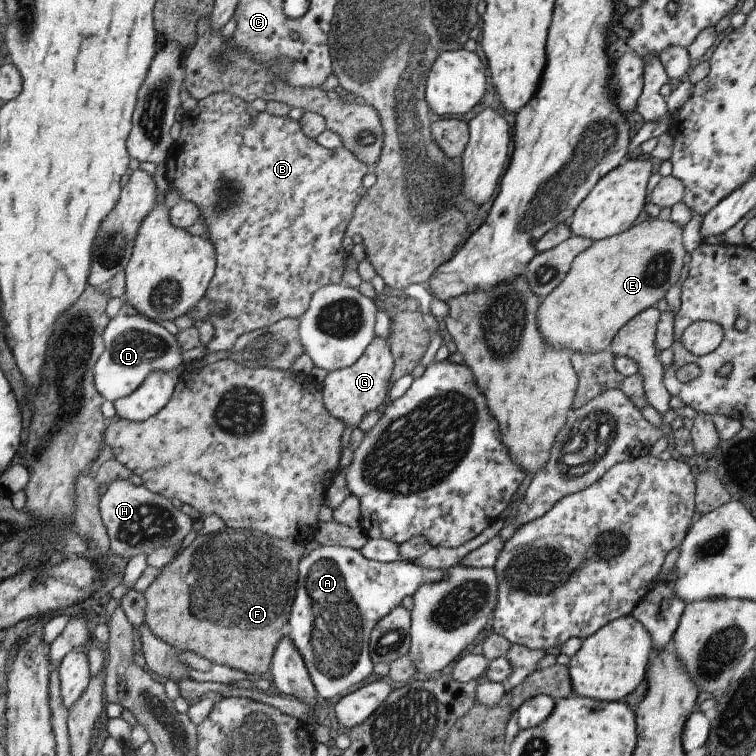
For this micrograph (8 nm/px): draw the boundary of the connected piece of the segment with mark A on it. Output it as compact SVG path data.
M321 545L307 551L297 563L298 579L294 601L288 616L285 633L291 644L301 655L316 694L331 698L335 694L345 694L357 682L372 674L372 661L368 657L369 633L375 623L391 609L399 606L403 596L412 596L423 583L438 581L444 570L428 570L414 563L393 561L382 563L361 556L358 550L337 545Z

